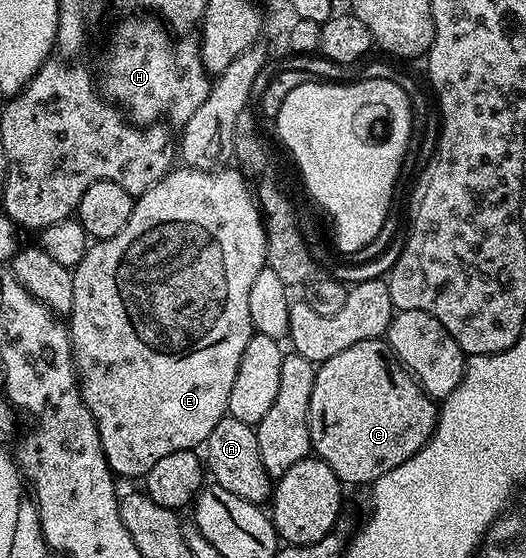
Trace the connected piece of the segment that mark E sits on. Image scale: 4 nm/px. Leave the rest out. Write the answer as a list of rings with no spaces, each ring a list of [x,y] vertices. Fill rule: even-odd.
[[[185,167],[171,168],[166,176],[136,198],[132,207],[132,215],[128,215],[128,223],[124,223],[124,227],[120,231],[116,231],[116,235],[112,235],[103,241],[95,240],[87,248],[84,259],[80,259],[80,263],[74,266],[72,270],[72,311],[68,314],[68,328],[70,330],[70,342],[74,348],[74,367],[78,370],[78,384],[82,386],[82,398],[96,423],[106,462],[115,478],[145,478],[146,473],[152,471],[152,467],[156,467],[156,463],[160,463],[160,459],[164,459],[164,455],[172,455],[172,451],[197,450],[199,447],[205,446],[208,435],[212,435],[212,427],[216,427],[216,423],[220,423],[220,419],[227,416],[228,395],[232,395],[232,383],[236,383],[236,371],[240,371],[240,358],[244,355],[244,347],[248,347],[248,339],[255,334],[252,315],[248,315],[248,291],[252,291],[252,283],[256,280],[256,275],[260,275],[260,271],[267,268],[264,214],[259,202],[257,200],[254,202],[254,197],[250,194],[250,189],[246,186],[245,180],[247,181],[247,178],[234,167],[223,167],[213,171],[208,169],[187,169]]]

